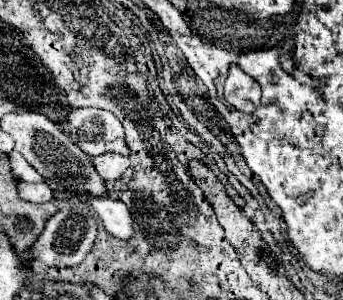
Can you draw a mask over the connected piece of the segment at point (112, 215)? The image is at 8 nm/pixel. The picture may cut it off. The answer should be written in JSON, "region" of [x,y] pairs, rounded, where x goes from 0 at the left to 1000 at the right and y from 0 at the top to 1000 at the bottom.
{"region":[[[224,653],[230,667],[265,667],[265,693],[283,713],[300,713],[300,753],[318,780],[335,780],[341,793],[382,793],[382,707],[353,667],[335,667],[324,653]]]}

